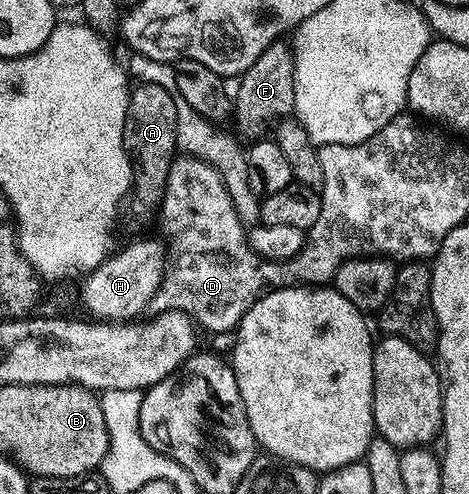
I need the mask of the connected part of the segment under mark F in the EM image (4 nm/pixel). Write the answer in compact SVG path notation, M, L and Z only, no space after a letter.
M276 41L270 44L239 76L239 82L241 84L237 87L237 95L235 91L235 119L237 115L236 134L242 140L256 141L268 136L274 124L294 114L295 77L293 56L288 42Z

